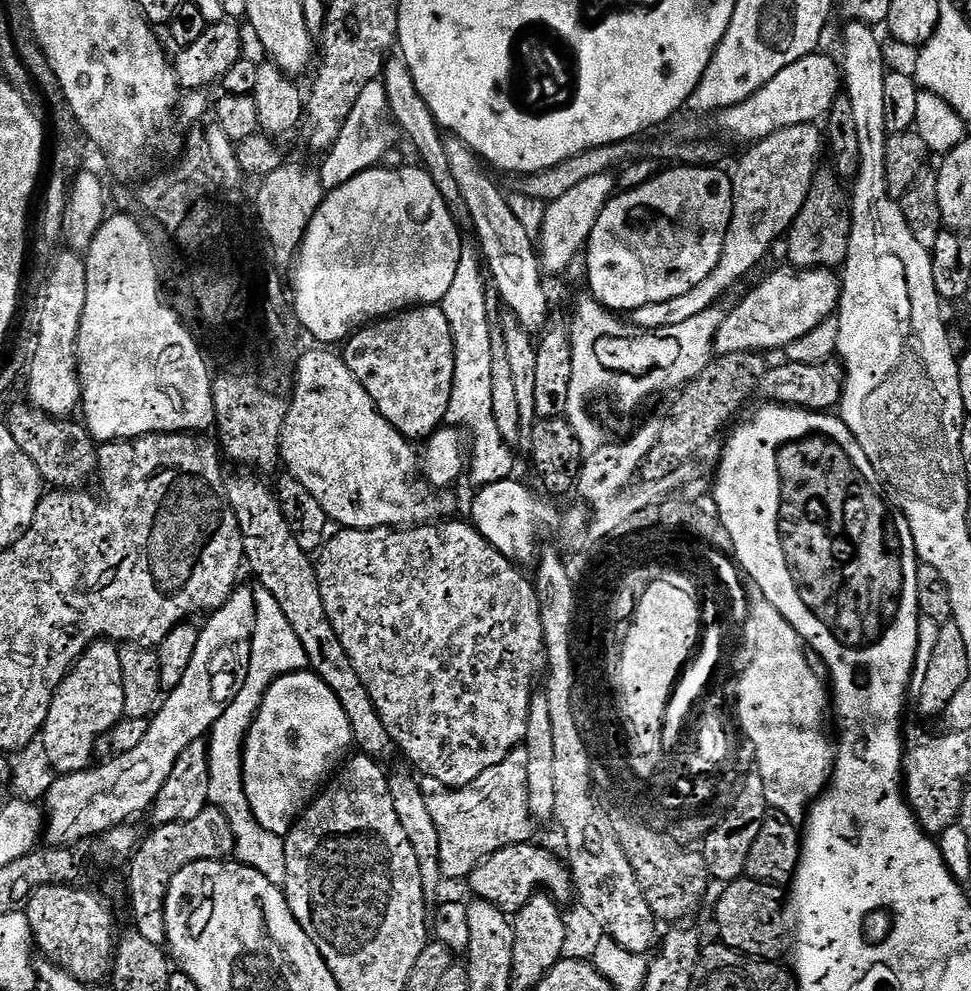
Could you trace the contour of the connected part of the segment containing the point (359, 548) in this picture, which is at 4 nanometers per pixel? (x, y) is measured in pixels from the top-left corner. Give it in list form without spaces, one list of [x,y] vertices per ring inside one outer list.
[[[429,522],[419,526],[385,526],[382,528],[371,528],[370,530],[358,530],[357,528],[349,528],[347,530],[337,531],[337,536],[333,535],[331,539],[325,543],[324,547],[318,553],[318,559],[315,561],[316,573],[318,574],[318,586],[322,590],[322,606],[326,606],[326,618],[330,622],[330,626],[334,626],[334,634],[338,634],[342,647],[346,649],[346,654],[350,654],[350,662],[354,666],[354,670],[358,670],[358,678],[362,678],[362,686],[366,686],[366,690],[370,694],[370,698],[374,702],[374,706],[378,710],[378,714],[382,718],[382,722],[386,726],[386,730],[390,734],[390,738],[395,742],[397,749],[409,760],[407,763],[411,765],[417,773],[434,778],[438,782],[442,782],[447,788],[464,788],[467,784],[473,784],[482,774],[486,774],[486,770],[490,770],[494,766],[498,766],[498,762],[502,762],[502,758],[506,758],[508,753],[513,752],[521,747],[524,735],[526,734],[526,718],[530,714],[530,702],[536,675],[543,673],[546,668],[544,659],[544,639],[542,638],[542,616],[538,610],[538,598],[536,597],[536,589],[533,581],[528,580],[519,572],[517,565],[506,559],[502,553],[494,546],[490,546],[490,542],[486,542],[486,538],[482,538],[482,534],[477,528],[473,528],[471,523],[464,524],[448,524],[452,522]]]

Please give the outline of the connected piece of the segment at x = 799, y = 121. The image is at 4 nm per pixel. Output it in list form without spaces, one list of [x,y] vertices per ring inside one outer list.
[[[815,52],[803,56],[780,70],[764,87],[760,87],[750,98],[715,113],[713,120],[717,128],[740,140],[755,142],[764,140],[770,133],[790,126],[817,123],[823,119],[842,90],[842,74],[839,65]]]

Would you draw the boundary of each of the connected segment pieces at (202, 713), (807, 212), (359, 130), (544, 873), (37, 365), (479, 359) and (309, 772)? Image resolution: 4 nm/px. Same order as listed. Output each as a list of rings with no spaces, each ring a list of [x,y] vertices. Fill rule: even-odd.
[[[238,586],[230,599],[205,620],[206,626],[201,627],[197,649],[185,676],[172,692],[167,693],[159,711],[149,719],[140,745],[130,753],[109,757],[102,762],[106,764],[97,763],[83,772],[57,775],[42,800],[49,845],[57,848],[76,846],[79,840],[91,841],[103,832],[127,823],[134,815],[147,813],[174,770],[178,755],[211,731],[225,712],[225,705],[242,690],[252,653],[252,627],[256,621],[255,591],[251,587]]]
[[[817,171],[812,180],[810,190],[806,194],[806,202],[802,210],[794,218],[788,228],[787,263],[794,269],[829,268],[839,269],[843,265],[850,250],[850,234],[852,233],[852,209],[850,196],[843,188],[841,177],[831,171]],[[829,172],[829,173],[828,173]]]
[[[383,79],[370,82],[358,94],[358,102],[354,102],[354,110],[350,110],[350,118],[342,126],[342,134],[338,134],[338,142],[329,152],[323,153],[324,160],[318,165],[320,181],[326,190],[341,188],[358,174],[377,167],[380,160],[388,152],[388,124],[390,128],[390,113],[386,86]]]
[[[536,842],[527,844],[511,844],[498,850],[492,856],[487,856],[473,872],[467,876],[466,884],[472,887],[472,896],[477,900],[485,900],[498,910],[515,914],[530,902],[530,898],[543,890],[557,904],[564,906],[574,896],[572,874],[567,863],[560,860],[548,848],[539,848]]]
[[[64,250],[52,262],[52,273],[44,288],[44,301],[38,304],[38,311],[42,314],[42,330],[38,334],[38,350],[26,373],[27,399],[32,407],[41,408],[48,416],[68,418],[75,408],[77,411],[81,407],[80,376],[76,372],[76,339],[82,322],[82,310],[86,310],[86,260],[81,253]]]
[[[465,246],[462,250],[462,258],[458,258],[458,271],[454,273],[454,283],[450,285],[450,291],[442,301],[446,322],[450,324],[450,334],[456,351],[454,382],[448,403],[447,423],[463,430],[470,437],[470,459],[466,464],[466,476],[467,479],[472,479],[476,486],[507,480],[513,475],[513,449],[499,434],[496,422],[494,422],[494,415],[491,413],[492,326],[488,322],[490,316],[485,302],[489,289],[484,285],[484,280],[486,284],[486,276],[482,271],[482,260],[477,249]]]
[[[310,670],[291,672],[289,676],[280,676],[275,680],[269,686],[268,693],[264,695],[260,709],[256,711],[252,726],[248,729],[248,738],[244,742],[244,789],[246,798],[250,802],[250,810],[254,810],[254,818],[258,818],[262,830],[270,830],[270,834],[275,836],[287,836],[292,827],[296,825],[296,821],[300,819],[301,812],[316,799],[329,777],[341,767],[342,761],[349,755],[348,747],[351,749],[353,744],[350,718],[346,718],[346,710],[342,710],[342,702],[338,702],[338,698],[334,698],[334,690],[330,690],[330,686],[326,686],[326,682],[319,680]]]

